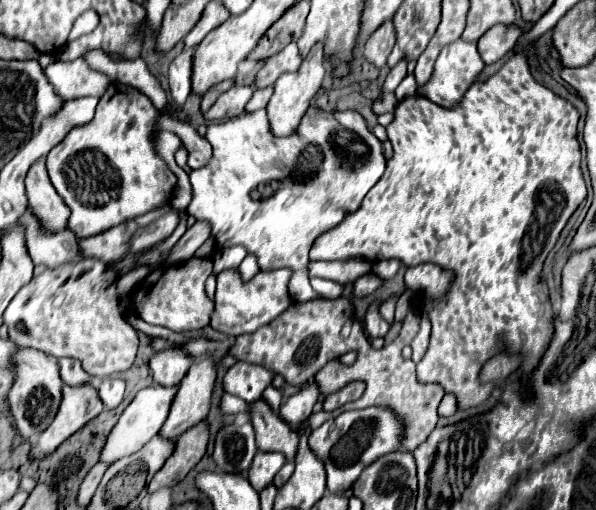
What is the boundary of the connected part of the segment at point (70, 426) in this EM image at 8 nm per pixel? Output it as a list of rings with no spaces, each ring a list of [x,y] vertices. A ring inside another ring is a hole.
[[[92,384],[82,386],[62,386],[62,402],[52,424],[40,434],[38,442],[32,446],[32,456],[40,458],[54,452],[72,432],[80,430],[82,424],[92,420],[104,410],[98,390]]]

